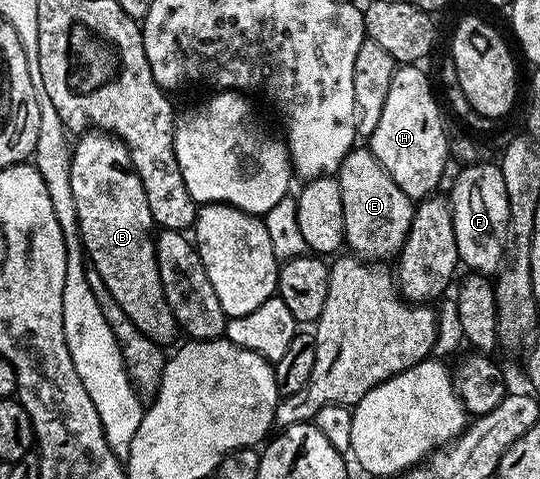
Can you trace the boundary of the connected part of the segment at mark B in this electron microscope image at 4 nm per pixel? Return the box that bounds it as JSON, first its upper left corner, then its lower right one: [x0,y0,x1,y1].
[70,130,180,346]

